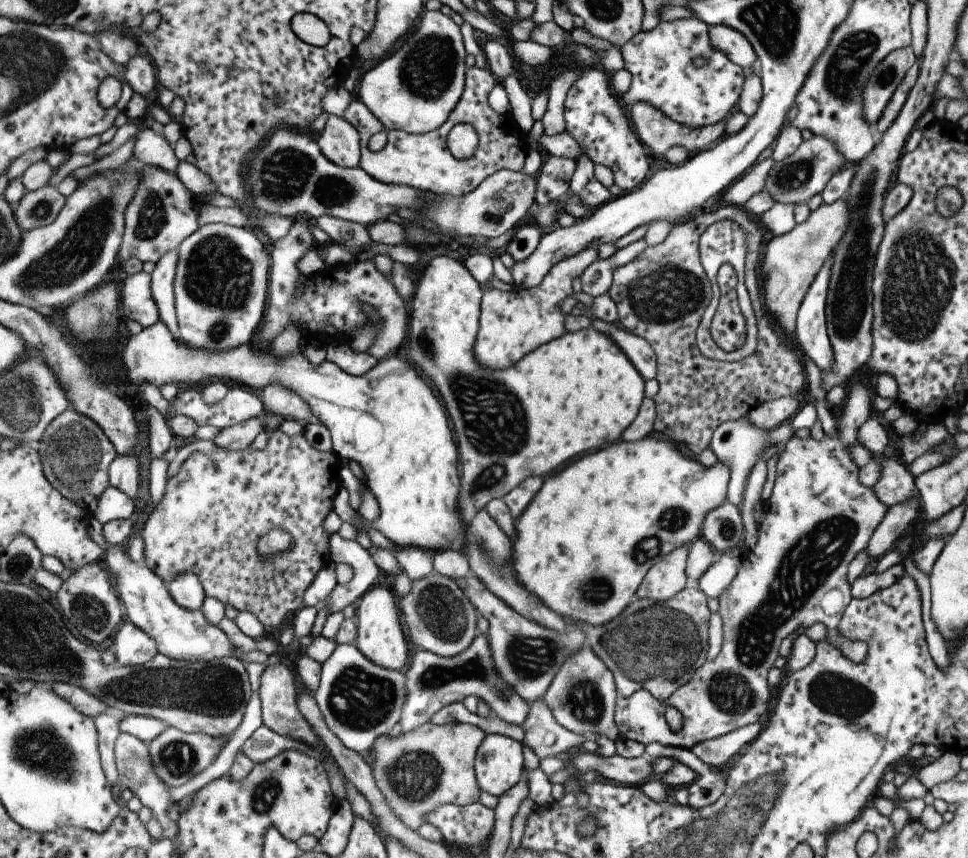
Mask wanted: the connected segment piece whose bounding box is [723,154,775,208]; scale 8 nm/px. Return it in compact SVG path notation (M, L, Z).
M767 154L767 158L761 162L761 164L753 164L739 180L735 180L723 200L729 204L729 206L739 206L743 208L743 204L757 192L761 192L765 188L765 180L767 180L767 174L771 172L771 168L775 166L775 160Z

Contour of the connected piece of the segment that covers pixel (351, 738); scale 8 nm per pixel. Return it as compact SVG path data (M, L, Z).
M337 646L323 664L323 682L315 694L331 730L363 756L373 750L379 738L387 736L403 720L407 702L407 674L395 672L369 660L357 646Z

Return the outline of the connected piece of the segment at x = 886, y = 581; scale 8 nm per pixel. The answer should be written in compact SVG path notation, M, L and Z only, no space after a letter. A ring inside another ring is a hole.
M895 564L891 568L887 568L885 572L881 574L869 574L865 578L855 578L853 584L849 586L849 594L851 598L857 598L857 600L863 600L863 598L869 598L871 594L875 594L877 590L885 590L889 586L893 586L901 576L905 574L905 568L903 564Z

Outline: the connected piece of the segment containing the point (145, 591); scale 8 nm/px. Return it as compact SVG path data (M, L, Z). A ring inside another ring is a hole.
M115 544L103 546L105 546L103 562L113 572L117 592L127 608L127 618L157 640L161 654L175 658L179 662L211 662L235 656L235 644L229 638L229 634L225 634L221 626L211 624L203 610L193 612L183 608L169 592L167 582L147 564L137 564L131 558L131 554L121 546Z

